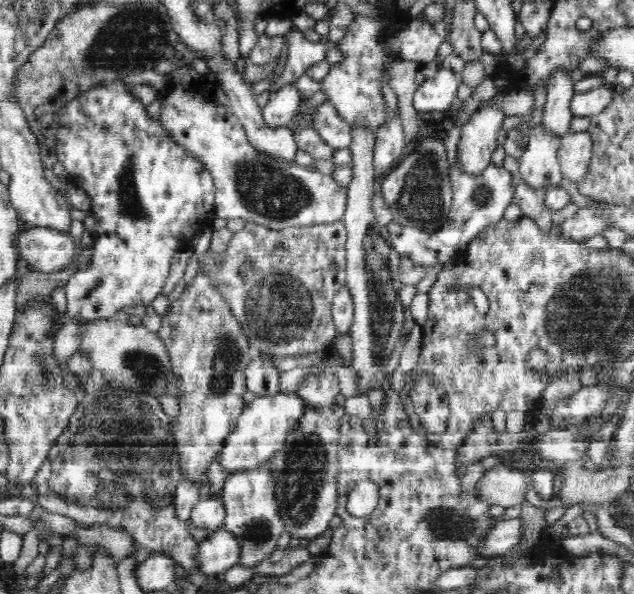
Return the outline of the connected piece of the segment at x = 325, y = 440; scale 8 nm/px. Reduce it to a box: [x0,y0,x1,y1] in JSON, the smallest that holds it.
[266,407,341,539]

